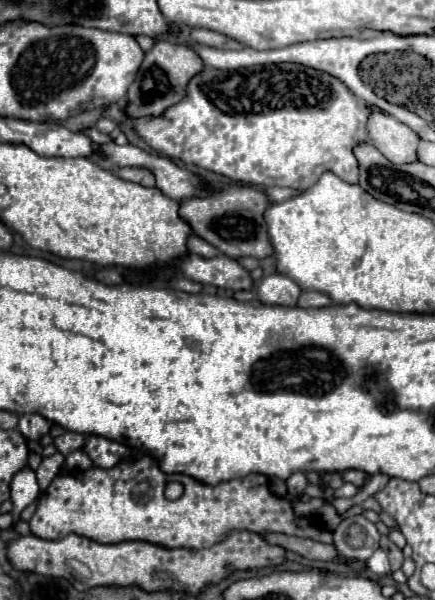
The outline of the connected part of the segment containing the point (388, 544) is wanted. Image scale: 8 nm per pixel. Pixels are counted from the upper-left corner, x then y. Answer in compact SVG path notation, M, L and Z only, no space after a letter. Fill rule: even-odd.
M383 535L383 537L381 537L381 549L389 555L391 571L401 569L401 565L403 565L403 553L401 553L401 549L399 549L393 541L389 541L389 539L387 539L387 535Z

